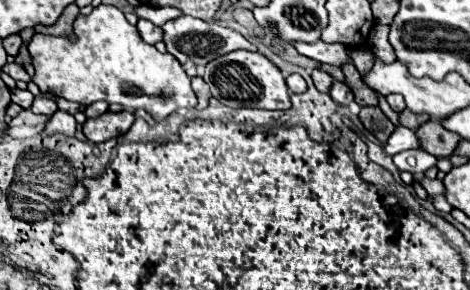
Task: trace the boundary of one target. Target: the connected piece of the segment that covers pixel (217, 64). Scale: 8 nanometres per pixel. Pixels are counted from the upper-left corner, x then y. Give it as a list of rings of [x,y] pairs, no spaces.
[[[231,51],[207,63],[203,79],[211,87],[211,95],[227,107],[249,107],[249,109],[289,109],[289,93],[281,71],[261,53]]]

